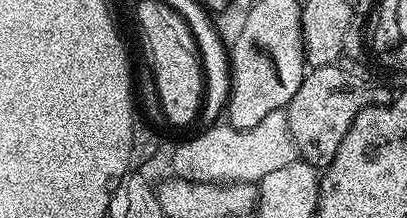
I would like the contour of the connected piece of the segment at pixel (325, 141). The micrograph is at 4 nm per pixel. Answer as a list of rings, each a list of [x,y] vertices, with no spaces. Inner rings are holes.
[[[341,66],[313,68],[306,71],[299,90],[295,90],[295,98],[291,98],[287,114],[287,126],[291,130],[291,138],[297,147],[297,155],[316,170],[324,170],[335,158],[339,146],[351,130],[351,122],[361,111],[375,104],[389,103],[390,93],[381,88],[368,88],[365,84],[355,84]]]

